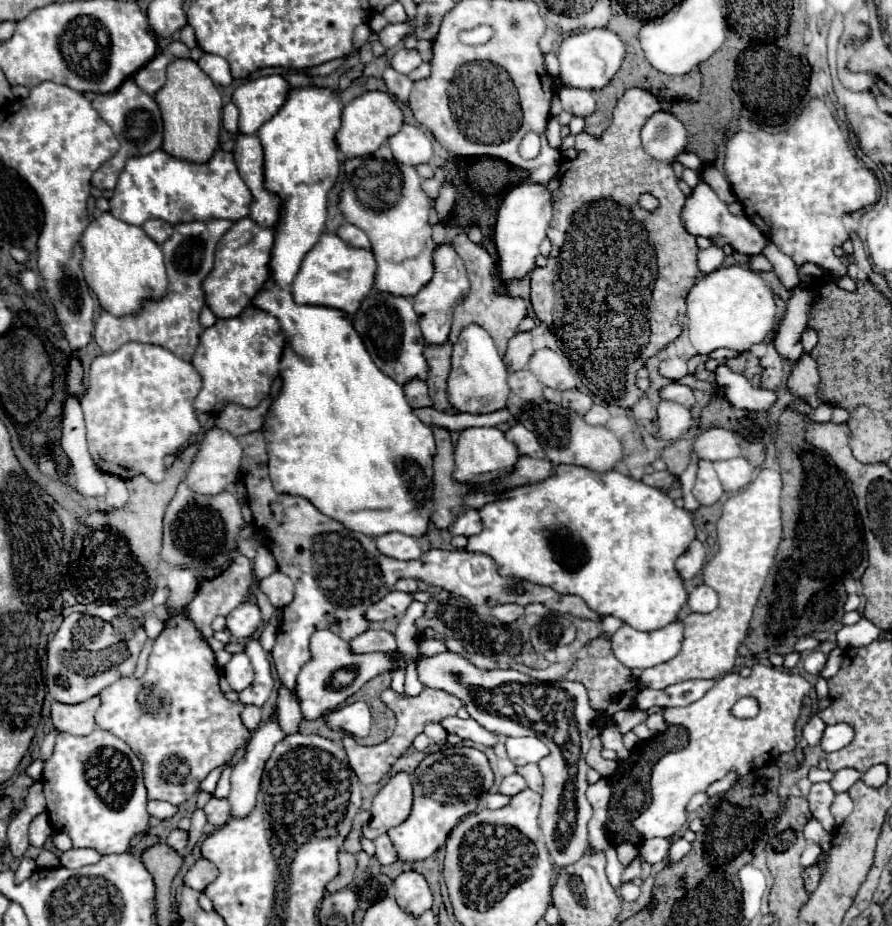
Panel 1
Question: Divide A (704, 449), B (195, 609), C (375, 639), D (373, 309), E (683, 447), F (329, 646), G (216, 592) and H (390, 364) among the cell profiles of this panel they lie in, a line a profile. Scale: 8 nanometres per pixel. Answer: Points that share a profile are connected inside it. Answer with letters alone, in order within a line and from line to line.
A
B G
C
D H
E
F

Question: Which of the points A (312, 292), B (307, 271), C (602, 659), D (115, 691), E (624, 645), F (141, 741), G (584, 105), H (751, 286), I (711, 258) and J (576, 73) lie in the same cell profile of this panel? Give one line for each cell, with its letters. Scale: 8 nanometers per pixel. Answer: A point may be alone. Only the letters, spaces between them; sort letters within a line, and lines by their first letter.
A B
C
D F
E
G
H
I
J

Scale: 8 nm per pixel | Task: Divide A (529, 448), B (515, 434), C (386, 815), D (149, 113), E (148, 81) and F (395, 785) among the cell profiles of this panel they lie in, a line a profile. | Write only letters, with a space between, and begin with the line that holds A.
A B
C F
D
E

